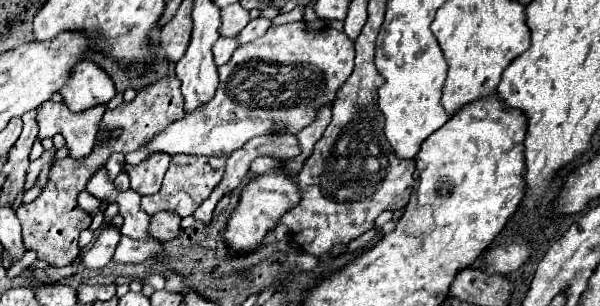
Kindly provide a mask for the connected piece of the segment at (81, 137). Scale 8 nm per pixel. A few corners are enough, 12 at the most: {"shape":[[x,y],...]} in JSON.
{"shape":[[44,102],[40,134],[62,134],[68,156],[86,158],[100,130],[104,106],[70,112]]}

